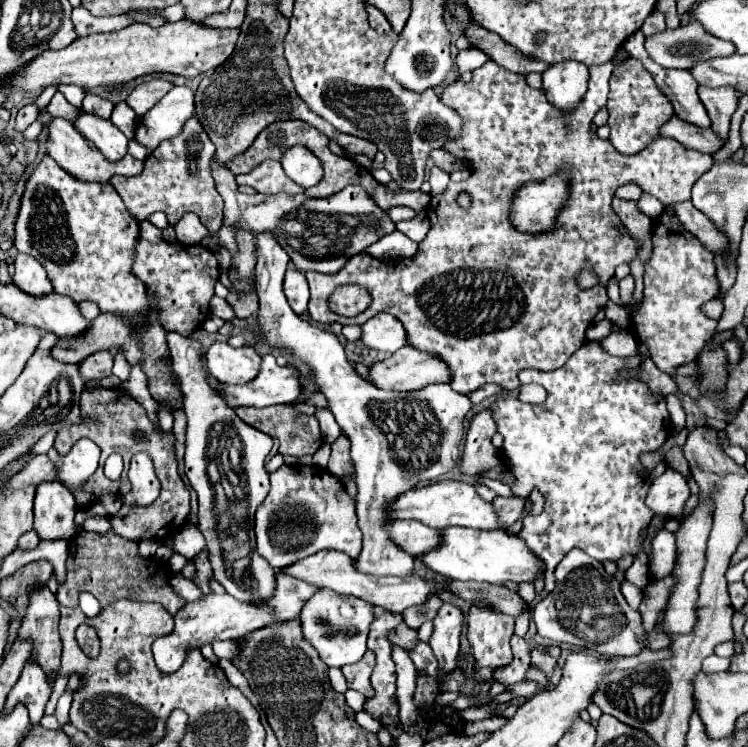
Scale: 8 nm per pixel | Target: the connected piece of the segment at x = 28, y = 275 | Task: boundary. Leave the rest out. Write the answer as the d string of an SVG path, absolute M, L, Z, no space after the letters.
M20 252L14 260L14 266L16 266L16 272L14 272L12 280L24 292L28 292L32 296L44 296L44 294L52 292L52 284L46 276L46 270L32 256Z

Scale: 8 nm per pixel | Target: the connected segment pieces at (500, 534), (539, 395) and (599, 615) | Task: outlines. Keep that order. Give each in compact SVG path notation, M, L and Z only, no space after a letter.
M444 528L440 538L440 548L434 548L432 552L418 556L418 560L434 570L436 574L442 574L452 580L474 580L474 582L488 582L488 584L504 584L508 580L512 582L534 582L538 576L538 556L534 556L524 542L504 530L496 532L480 532L474 528Z
M526 384L518 392L518 398L522 402L530 402L530 404L542 404L542 402L546 402L546 396L548 396L548 392L538 384Z
M574 548L558 564L556 578L558 590L550 592L534 608L534 622L542 638L548 638L552 642L584 646L598 654L634 656L642 650L640 642L636 642L636 630L638 636L644 634L640 612L632 610L626 604L620 592L620 584L612 574L606 572L606 568L598 560L588 556L584 550Z

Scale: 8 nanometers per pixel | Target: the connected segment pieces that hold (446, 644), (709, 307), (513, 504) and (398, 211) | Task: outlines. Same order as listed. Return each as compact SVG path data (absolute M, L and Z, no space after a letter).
M452 602L442 604L442 608L438 610L438 614L434 618L434 634L430 636L428 644L432 646L432 650L440 662L442 674L456 668L456 654L460 650L462 622L464 622L464 614Z
M718 298L710 300L710 302L708 302L708 304L704 304L704 308L702 308L702 312L704 312L704 314L708 314L710 318L714 318L714 320L718 320L718 318L722 316L722 310L724 310L724 306L722 306L722 302L720 302Z
M496 496L492 506L496 508L496 514L500 516L500 522L506 528L510 528L520 518L520 514L524 512L524 500L522 498L518 500L518 498L500 498L500 496Z
M396 206L396 208L390 208L388 214L390 214L390 218L392 218L394 222L400 222L400 220L412 220L412 218L416 216L416 212L414 212L412 208L408 208L408 206Z

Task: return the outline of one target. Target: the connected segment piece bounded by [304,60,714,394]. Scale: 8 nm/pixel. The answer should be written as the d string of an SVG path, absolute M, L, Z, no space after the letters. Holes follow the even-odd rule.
M490 60L488 64L476 68L476 70L472 72L472 80L470 80L466 86L464 86L462 80L458 80L458 82L446 86L446 88L444 88L444 94L442 94L442 102L444 102L446 106L454 108L454 110L462 116L464 128L462 128L460 136L458 136L456 140L452 140L452 144L446 144L444 148L450 150L452 154L458 154L458 158L468 160L468 162L470 162L470 168L472 168L472 164L474 164L472 176L470 176L466 182L452 182L452 184L448 184L448 188L446 188L442 194L438 194L438 196L432 198L430 208L428 208L428 218L430 218L430 216L434 216L434 218L430 218L430 230L428 230L426 238L418 244L418 252L416 252L414 256L402 258L402 260L394 260L394 262L384 262L384 260L378 260L378 258L374 258L374 256L370 256L370 254L356 254L356 256L352 256L352 260L348 260L348 264L346 264L340 272L336 272L336 276L328 276L328 274L322 274L322 272L306 272L304 276L306 276L308 284L310 284L310 304L308 304L310 318L312 318L314 322L326 324L326 326L332 324L332 322L340 322L340 324L346 326L346 324L364 324L368 318L372 318L376 312L382 312L382 310L388 312L388 314L392 314L392 316L396 316L396 318L404 324L404 328L406 328L406 332L408 332L408 346L420 348L420 350L424 350L424 352L432 352L434 356L444 358L444 364L448 364L448 368L450 368L450 372L452 372L448 384L450 384L456 392L460 392L460 394L472 394L474 390L478 390L480 386L484 386L484 384L488 384L488 382L500 384L500 386L504 386L504 390L516 390L516 388L520 388L520 380L518 380L518 372L520 372L520 370L526 370L526 368L536 368L536 370L556 370L556 368L560 368L560 366L562 366L562 364L564 364L564 362L566 362L566 360L568 360L568 358L584 344L584 340L586 340L586 336L584 336L586 328L590 326L590 322L594 320L594 316L598 314L598 310L602 310L602 308L606 306L606 302L608 302L606 282L614 276L614 268L616 268L618 264L630 264L630 262L638 256L638 250L640 250L640 242L638 242L634 236L630 236L630 232L628 232L628 228L622 224L620 216L612 210L612 198L614 198L616 188L622 186L622 184L626 184L626 182L636 182L636 184L640 184L644 193L655 196L664 206L668 206L674 202L678 202L678 200L688 200L688 198L690 198L692 184L694 184L694 182L696 182L696 180L712 166L712 162L714 162L710 154L702 154L702 152L696 152L696 150L688 150L688 148L684 148L682 144L678 144L678 142L672 140L672 138L662 138L662 136L660 136L660 138L656 138L652 144L648 144L648 148L640 150L636 156L624 156L624 154L616 152L616 148L612 148L610 142L602 142L598 136L592 136L592 134L590 134L590 122L592 122L594 114L596 114L600 108L606 106L606 100L608 100L608 78L610 78L610 74L612 74L612 68L614 68L612 62L600 64L600 66L588 66L588 72L590 72L588 90L586 90L582 102L580 102L572 112L562 112L562 110L558 110L556 106L552 106L552 104L546 100L546 96L544 96L542 90L534 90L534 88L528 86L526 76L522 76L522 74L512 74L512 72L508 72L508 70L500 68L500 66L496 66L492 60ZM560 172L566 172L566 174L570 176L570 184L568 184L568 186L570 186L570 194L568 194L568 200L564 202L564 206L562 206L560 212L558 212L556 226L554 226L552 230L548 230L548 232L544 232L544 234L536 234L536 236L532 236L532 234L528 234L528 232L516 230L514 224L510 222L510 210L512 210L514 196L516 196L516 192L520 190L520 186L522 186L524 182L528 182L528 180L542 180L542 178L548 178L548 176L552 176L552 174L560 174ZM460 190L466 190L466 192L472 194L472 202L474 202L474 204L472 204L470 210L462 210L462 208L456 206L456 196L458 196ZM580 270L594 270L594 272L598 274L598 284L592 286L592 288L580 288L578 282L576 282L576 276L578 276ZM340 284L356 284L356 286L366 288L368 294L372 296L370 308L366 308L364 312L360 312L360 316L352 316L352 318L336 316L336 312L332 312L330 306L328 306L328 298L332 296L332 292L334 292Z

